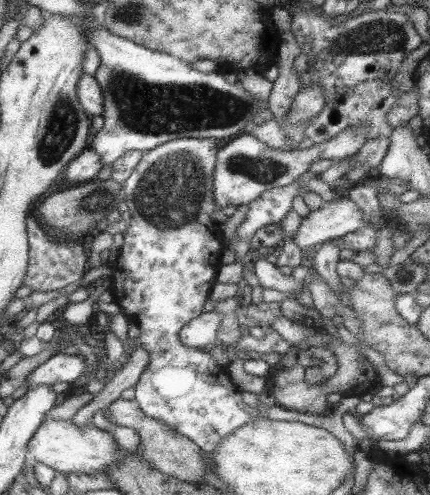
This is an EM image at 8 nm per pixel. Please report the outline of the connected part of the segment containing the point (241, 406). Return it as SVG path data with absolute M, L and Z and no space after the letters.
M175 138L173 140L163 142L154 149L142 153L142 156L133 170L125 174L122 179L122 203L127 205L129 212L129 223L126 230L121 234L122 245L117 249L115 260L111 263L110 271L110 286L109 291L112 293L114 304L124 312L128 319L128 323L137 325L140 331L139 342L141 347L146 351L149 361L147 367L140 375L138 382L134 385L134 398L141 409L141 412L148 417L153 417L157 421L165 424L167 428L175 430L176 433L182 434L190 442L193 442L208 458L213 450L216 450L217 444L222 438L227 437L227 434L232 433L239 426L253 421L257 418L259 409L253 409L245 405L241 400L240 390L231 383L230 376L226 368L218 366L217 362L211 359L207 353L204 354L199 349L187 349L181 345L178 340L178 333L181 331L183 325L187 324L189 320L196 318L202 314L202 308L205 299L208 298L210 290L215 283L215 276L221 264L221 253L224 251L224 239L220 233L218 224L211 220L211 212L219 210L219 206L213 202L213 169L215 168L215 161L217 158L217 146L215 140L206 138Z

